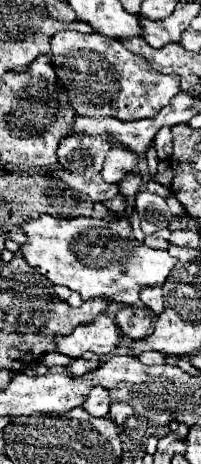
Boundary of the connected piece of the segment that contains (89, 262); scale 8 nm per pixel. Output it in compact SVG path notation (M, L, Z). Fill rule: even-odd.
M41 216L39 220L25 222L21 228L27 232L29 242L21 246L23 258L41 268L41 272L51 280L51 284L67 286L81 294L83 300L89 298L109 298L117 304L131 306L139 300L139 292L145 286L163 286L169 272L177 264L177 258L169 256L167 250L155 250L147 244L139 244L129 234L133 232L127 220L113 218L53 218ZM99 228L99 250L87 252L79 240L87 230Z

